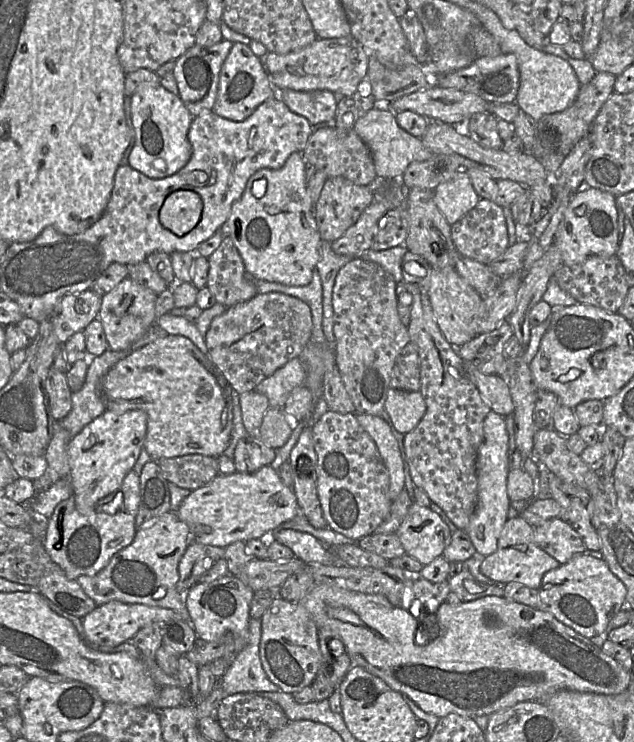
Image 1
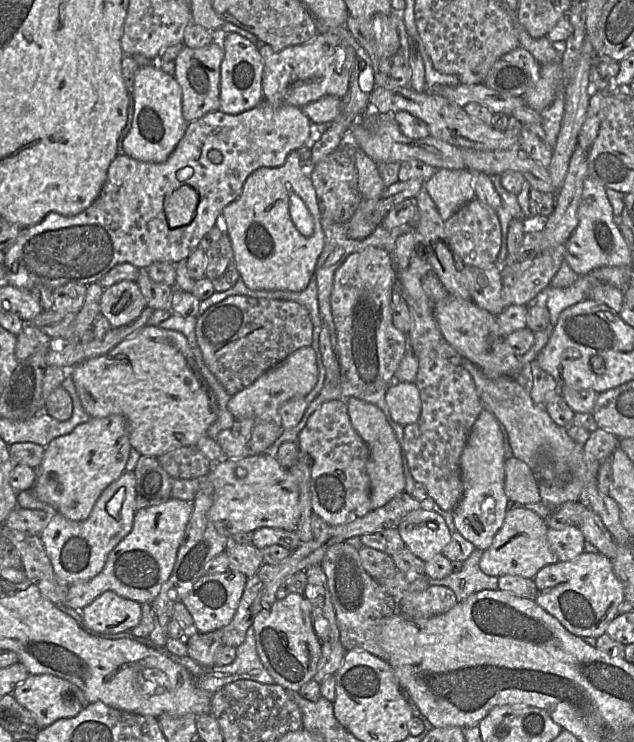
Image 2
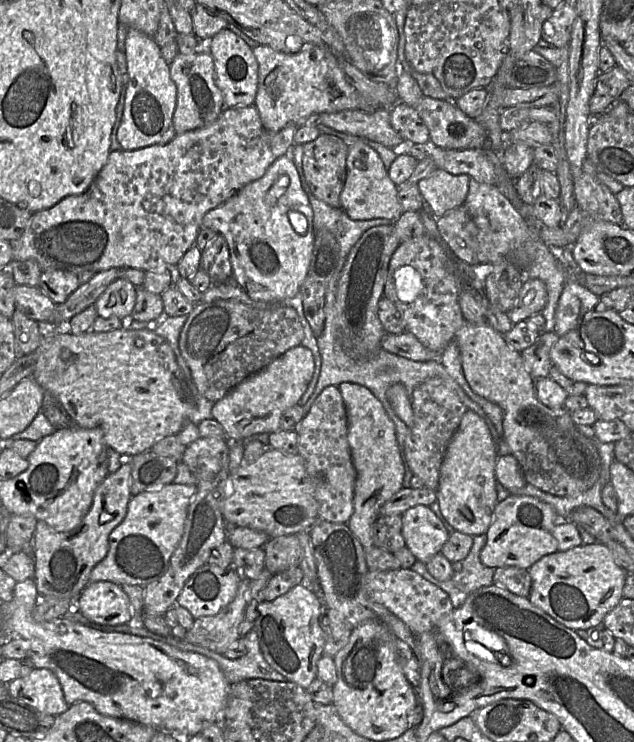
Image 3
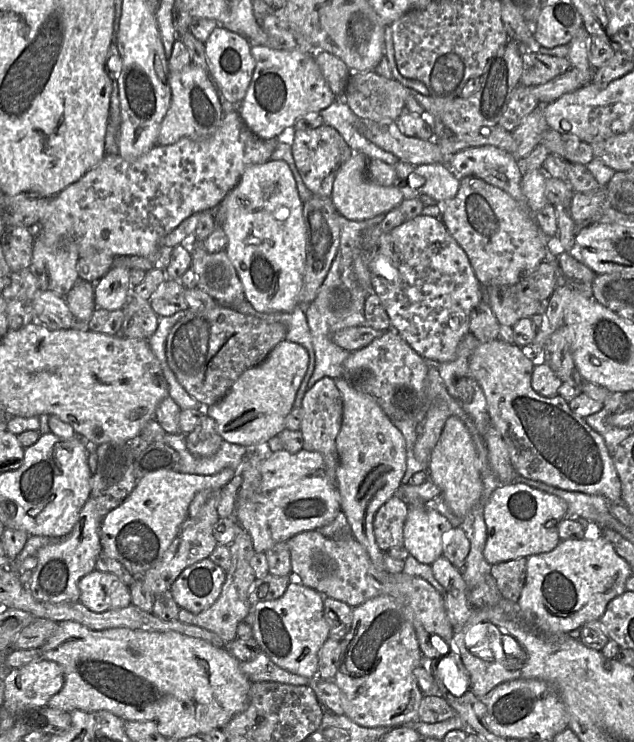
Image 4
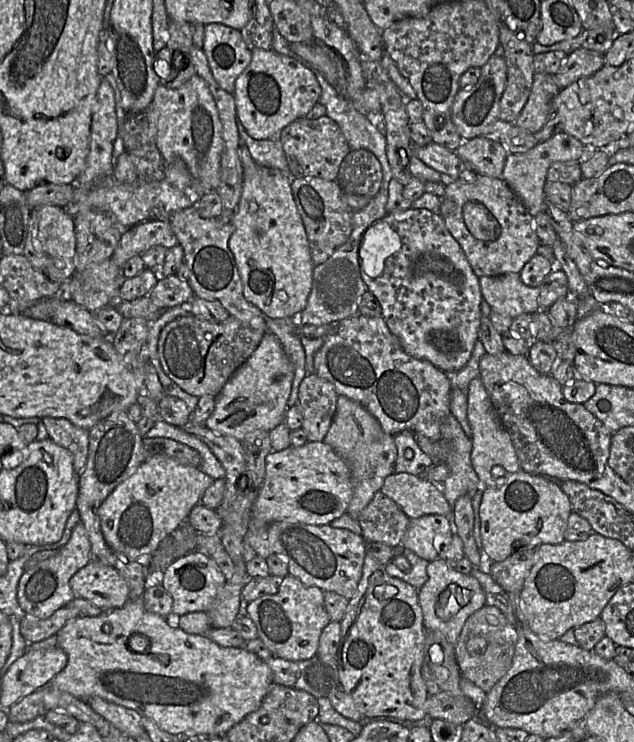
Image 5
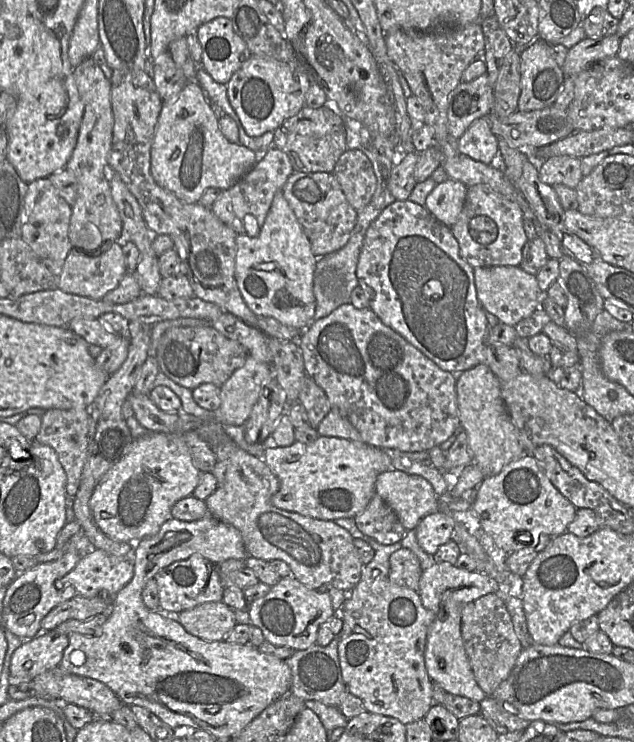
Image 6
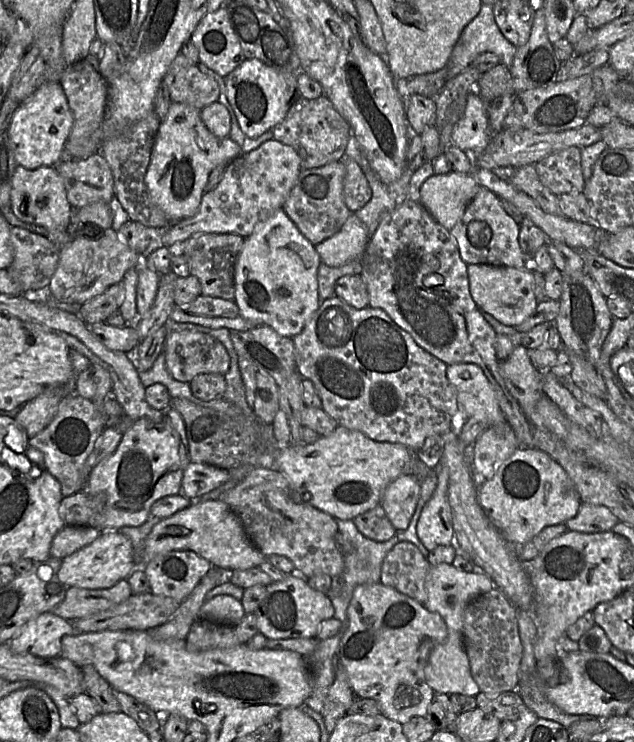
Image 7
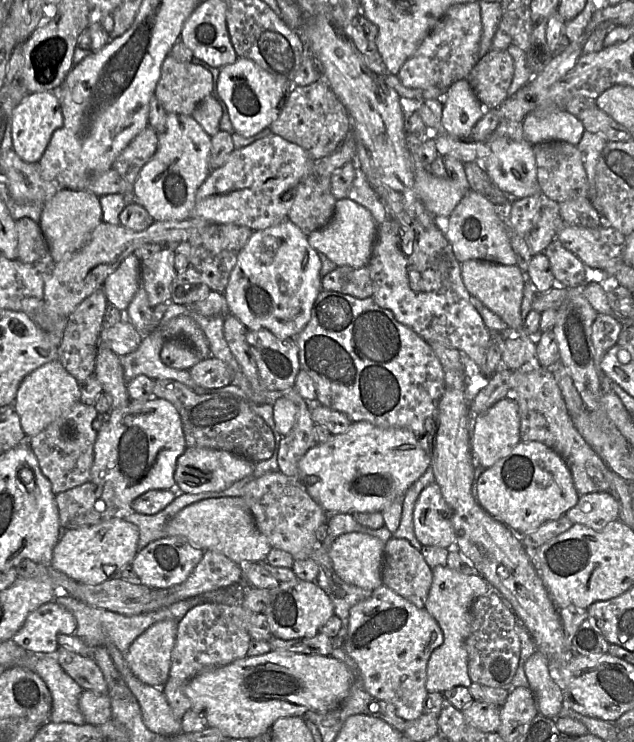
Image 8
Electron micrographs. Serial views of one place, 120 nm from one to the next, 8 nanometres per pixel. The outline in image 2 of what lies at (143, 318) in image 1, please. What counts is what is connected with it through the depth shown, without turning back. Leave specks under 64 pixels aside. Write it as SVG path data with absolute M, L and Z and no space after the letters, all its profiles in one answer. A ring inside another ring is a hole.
M123 280L105 288L100 301L100 312L112 328L125 326L136 320L147 307L147 302L135 281Z

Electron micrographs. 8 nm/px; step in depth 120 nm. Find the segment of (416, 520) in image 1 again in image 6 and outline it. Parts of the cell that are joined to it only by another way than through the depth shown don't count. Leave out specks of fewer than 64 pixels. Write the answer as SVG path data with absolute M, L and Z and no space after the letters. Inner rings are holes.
M439 511L424 517L416 527L416 538L420 547L429 555L434 555L440 546L452 538L454 520Z

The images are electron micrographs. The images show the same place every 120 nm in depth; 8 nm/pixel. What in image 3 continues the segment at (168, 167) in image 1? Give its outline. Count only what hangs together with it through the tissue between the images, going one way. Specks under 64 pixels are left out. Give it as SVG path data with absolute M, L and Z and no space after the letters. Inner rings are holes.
M127 29L124 53L129 83L125 92L123 116L117 129L117 140L122 150L166 144L176 136L172 117L176 106L177 87L171 79L170 67L160 49L154 38L136 29Z

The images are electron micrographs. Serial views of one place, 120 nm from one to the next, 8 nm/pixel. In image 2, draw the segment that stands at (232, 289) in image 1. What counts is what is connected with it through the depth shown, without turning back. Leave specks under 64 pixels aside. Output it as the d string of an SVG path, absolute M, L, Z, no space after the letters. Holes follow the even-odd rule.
M221 234L220 239L205 251L205 277L212 283L215 291L230 289L239 280L233 248L229 236Z

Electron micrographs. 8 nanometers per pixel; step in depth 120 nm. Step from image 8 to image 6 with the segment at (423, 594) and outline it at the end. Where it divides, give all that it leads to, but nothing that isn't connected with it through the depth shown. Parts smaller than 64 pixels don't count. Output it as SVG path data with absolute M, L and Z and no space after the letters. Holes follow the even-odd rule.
M401 547L389 557L388 579L401 587L412 589L419 593L419 582L423 570L418 557L410 550Z

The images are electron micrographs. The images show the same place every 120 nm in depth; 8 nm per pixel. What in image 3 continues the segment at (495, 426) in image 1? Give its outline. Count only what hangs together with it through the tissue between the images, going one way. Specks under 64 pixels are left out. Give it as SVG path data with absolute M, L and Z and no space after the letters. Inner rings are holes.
M467 410L445 452L436 490L440 510L454 530L472 537L487 533L498 503L497 459L496 446L486 421Z

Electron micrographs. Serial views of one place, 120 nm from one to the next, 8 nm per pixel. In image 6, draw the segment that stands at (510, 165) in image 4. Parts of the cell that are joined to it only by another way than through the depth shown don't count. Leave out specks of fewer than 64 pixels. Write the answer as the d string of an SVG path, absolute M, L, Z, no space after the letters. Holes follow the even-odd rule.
M487 117L472 122L464 134L458 139L461 155L485 164L497 164L499 146L498 139L491 130Z

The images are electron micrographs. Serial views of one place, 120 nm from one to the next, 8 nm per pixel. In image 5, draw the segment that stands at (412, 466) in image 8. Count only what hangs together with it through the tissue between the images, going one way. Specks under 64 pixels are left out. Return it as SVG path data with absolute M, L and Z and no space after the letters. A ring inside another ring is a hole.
M307 442L299 447L289 446L271 451L265 458L265 478L252 506L251 522L256 528L267 528L277 521L299 521L311 525L326 525L347 513L353 497L353 481L343 459L325 442Z

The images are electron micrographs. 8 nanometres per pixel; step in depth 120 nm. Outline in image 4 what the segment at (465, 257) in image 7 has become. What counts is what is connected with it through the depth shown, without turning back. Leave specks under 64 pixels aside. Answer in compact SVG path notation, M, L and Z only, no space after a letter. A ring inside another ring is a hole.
M464 177L454 198L437 202L440 218L467 255L473 272L483 286L515 286L546 259L534 213L505 191L477 177Z

